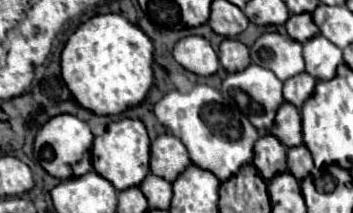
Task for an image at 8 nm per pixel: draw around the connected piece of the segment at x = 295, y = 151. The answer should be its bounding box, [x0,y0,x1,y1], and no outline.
[287,145,314,181]

